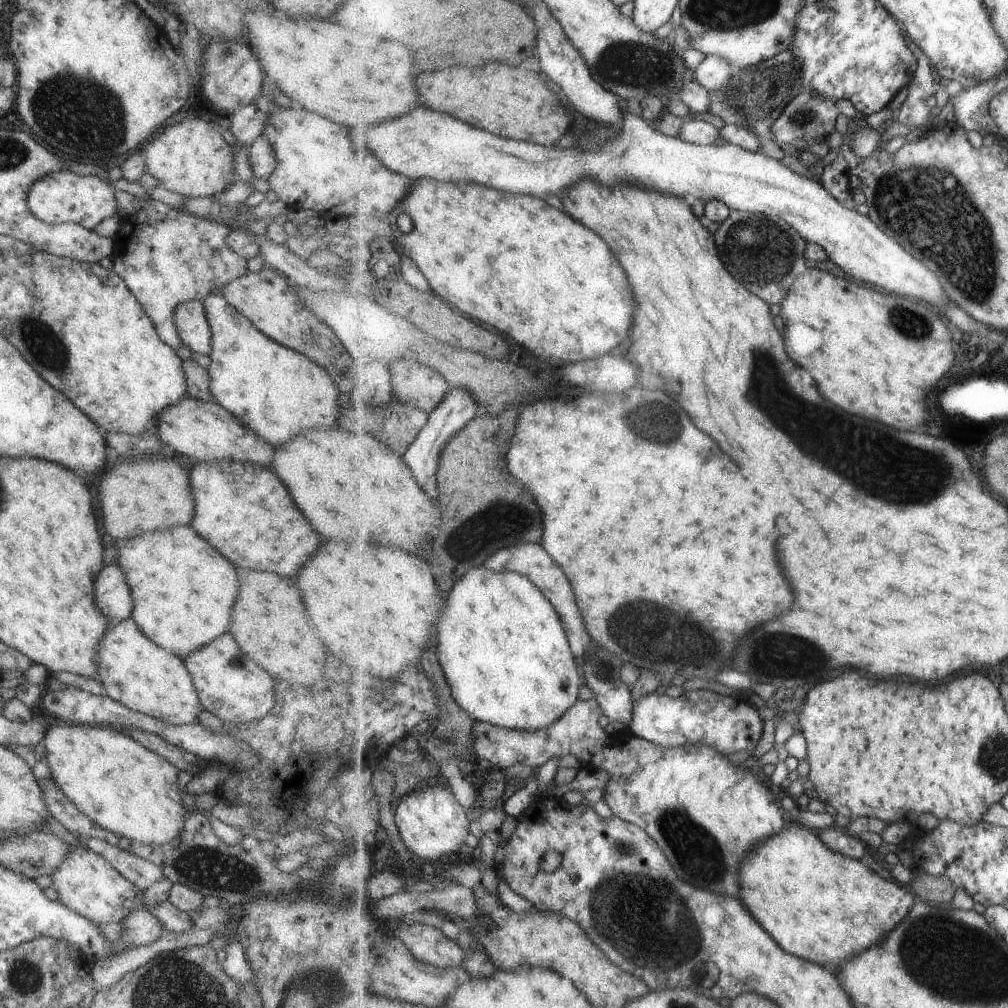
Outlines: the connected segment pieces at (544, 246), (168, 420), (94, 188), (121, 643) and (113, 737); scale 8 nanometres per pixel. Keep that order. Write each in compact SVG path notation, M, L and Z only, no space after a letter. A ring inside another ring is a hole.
M428 177L424 178L424 180L418 180L416 190L412 190L403 200L403 204L394 210L394 213L390 214L384 229L394 238L401 252L411 257L417 263L417 266L428 278L431 288L434 288L444 299L450 300L462 312L474 316L476 320L482 320L482 322L498 326L502 332L514 336L522 346L534 350L538 356L556 358L556 360L562 360L562 362L582 362L582 360L590 360L590 358L597 359L610 354L618 346L624 346L624 342L631 335L630 330L632 330L632 324L634 324L634 312L636 312L638 302L634 298L630 280L628 280L626 270L622 268L620 260L616 258L616 254L612 252L612 248L608 246L608 242L600 234L596 234L592 228L584 226L582 222L578 222L570 214L550 206L544 198L530 196L530 194L514 194L514 192L498 190L498 188L484 186L484 184L478 184L478 182L440 182L436 178ZM402 214L410 214L414 218L414 222L416 222L414 232L406 233L400 230L396 220Z
M184 397L180 403L164 407L155 420L161 442L178 454L186 454L194 462L212 462L234 459L238 462L251 462L265 467L271 466L272 445L248 430L229 410L214 401Z
M68 169L45 174L28 189L27 205L36 218L53 225L75 222L84 228L94 227L116 213L115 189L105 179L96 175L80 176Z
M132 617L110 624L99 640L96 664L104 694L130 710L173 725L192 724L204 711L183 660L152 642Z
M57 722L46 731L43 743L54 782L76 808L97 825L121 837L149 845L168 842L180 832L190 809L182 809L182 791L177 783L179 770L163 756L144 748L122 730L107 724Z

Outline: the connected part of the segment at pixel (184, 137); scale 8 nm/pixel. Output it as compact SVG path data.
M185 118L172 126L163 126L158 136L144 143L139 150L144 157L145 172L157 180L158 186L182 196L219 196L234 175L235 156L231 146L216 126L202 119Z

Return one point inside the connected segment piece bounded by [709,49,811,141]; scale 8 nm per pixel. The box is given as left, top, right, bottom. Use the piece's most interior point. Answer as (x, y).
(755, 98)

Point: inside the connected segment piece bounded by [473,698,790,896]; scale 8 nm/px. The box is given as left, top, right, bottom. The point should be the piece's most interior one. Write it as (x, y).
(707, 813)

